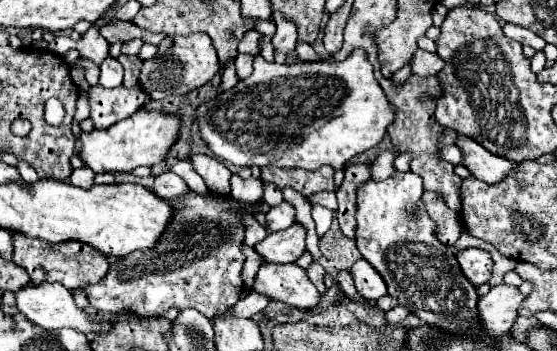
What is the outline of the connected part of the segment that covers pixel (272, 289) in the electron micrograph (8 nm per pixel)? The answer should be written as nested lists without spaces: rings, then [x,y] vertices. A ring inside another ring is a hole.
[[[265,263],[253,283],[253,291],[283,301],[299,311],[313,311],[319,303],[319,291],[295,263]]]

